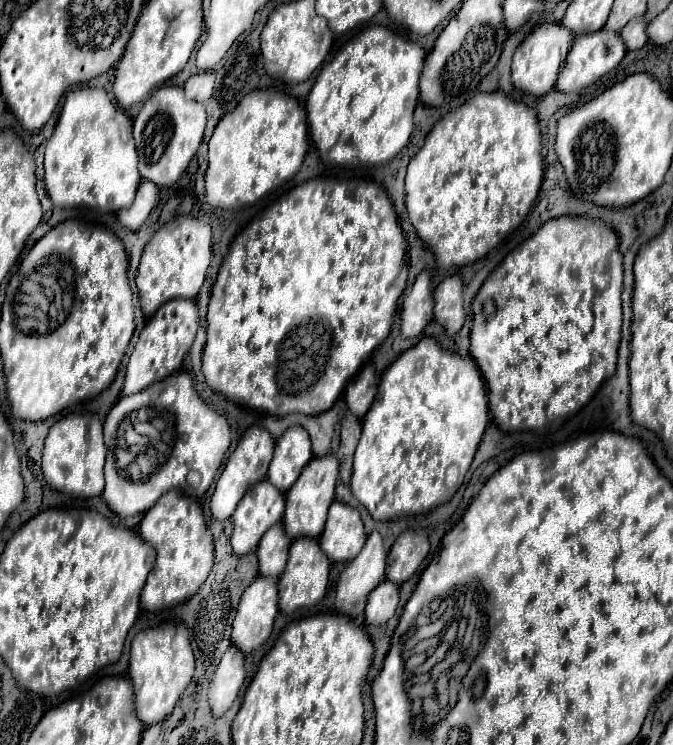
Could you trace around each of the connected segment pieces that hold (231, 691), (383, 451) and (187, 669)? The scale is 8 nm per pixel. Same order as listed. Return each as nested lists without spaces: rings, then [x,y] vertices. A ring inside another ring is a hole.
[[[231,646],[221,658],[209,688],[209,704],[213,716],[223,716],[231,708],[243,686],[243,680],[245,680],[245,654],[237,646]]]
[[[431,336],[421,338],[383,372],[375,402],[363,418],[363,432],[355,450],[351,476],[351,490],[355,498],[369,510],[373,520],[421,514],[445,504],[463,484],[487,424],[487,386],[475,360],[441,348]],[[449,470],[457,472],[453,480],[447,478]]]
[[[165,622],[147,630],[141,630],[131,640],[129,678],[135,690],[135,710],[145,726],[163,722],[175,708],[183,690],[193,678],[195,658],[189,644],[189,632],[183,624]]]

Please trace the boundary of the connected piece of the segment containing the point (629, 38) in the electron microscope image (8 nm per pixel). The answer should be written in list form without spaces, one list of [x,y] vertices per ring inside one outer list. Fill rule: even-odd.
[[[639,16],[637,20],[631,20],[623,30],[621,36],[627,44],[629,50],[637,50],[647,42],[647,24],[645,24],[645,16]]]

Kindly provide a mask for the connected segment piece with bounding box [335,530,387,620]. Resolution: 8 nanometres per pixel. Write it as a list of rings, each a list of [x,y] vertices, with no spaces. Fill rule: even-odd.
[[[373,530],[361,554],[339,576],[339,596],[335,598],[337,612],[361,620],[369,592],[385,580],[385,564],[387,552],[381,534]]]

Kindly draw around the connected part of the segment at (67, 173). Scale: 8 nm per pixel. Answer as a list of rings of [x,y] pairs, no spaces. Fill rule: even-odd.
[[[77,88],[67,92],[61,116],[45,150],[45,188],[53,206],[69,208],[87,204],[101,212],[119,212],[121,208],[129,208],[141,184],[131,130],[131,118],[125,116],[125,112],[117,104],[111,102],[103,88]]]

